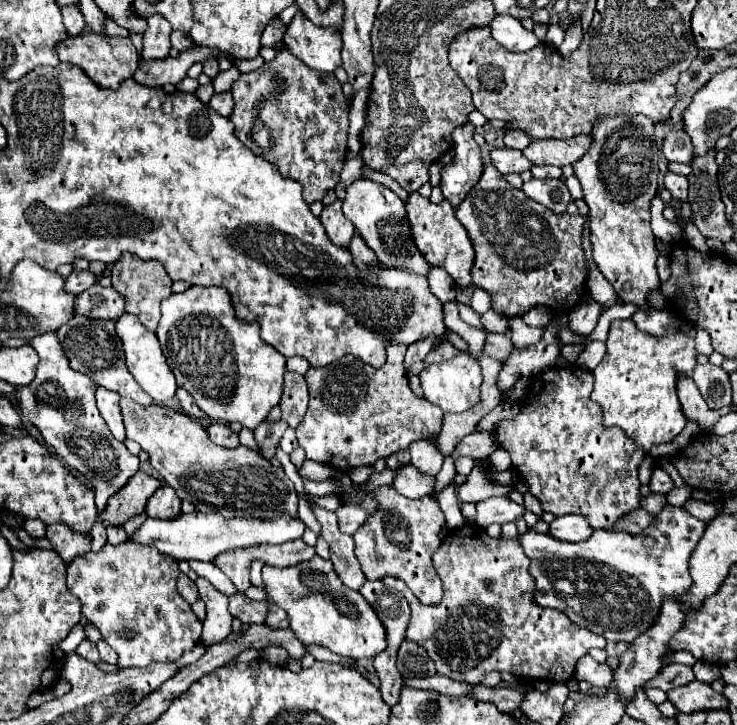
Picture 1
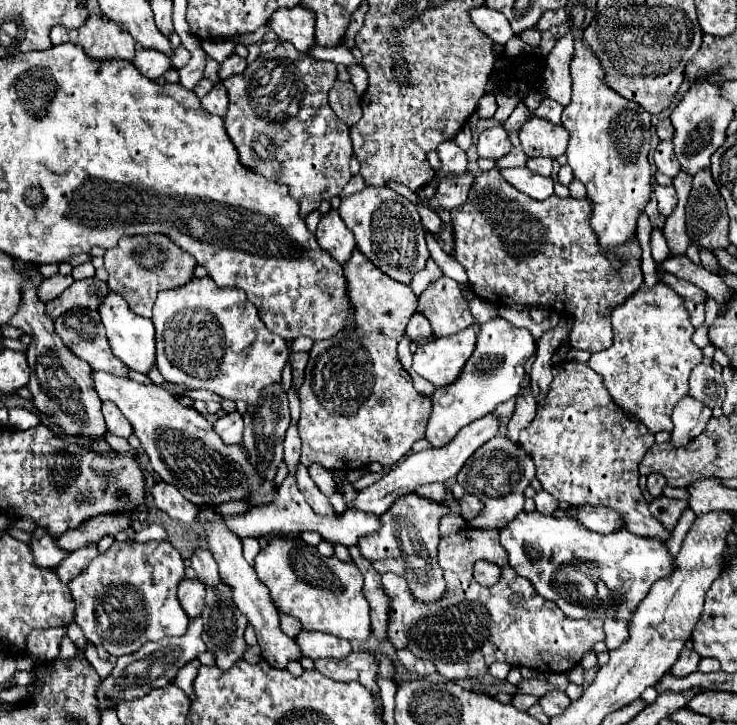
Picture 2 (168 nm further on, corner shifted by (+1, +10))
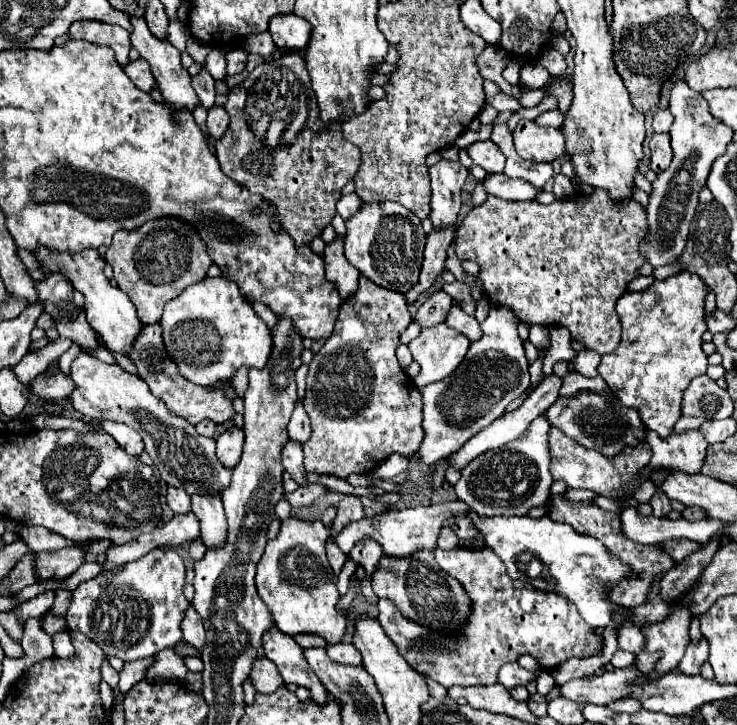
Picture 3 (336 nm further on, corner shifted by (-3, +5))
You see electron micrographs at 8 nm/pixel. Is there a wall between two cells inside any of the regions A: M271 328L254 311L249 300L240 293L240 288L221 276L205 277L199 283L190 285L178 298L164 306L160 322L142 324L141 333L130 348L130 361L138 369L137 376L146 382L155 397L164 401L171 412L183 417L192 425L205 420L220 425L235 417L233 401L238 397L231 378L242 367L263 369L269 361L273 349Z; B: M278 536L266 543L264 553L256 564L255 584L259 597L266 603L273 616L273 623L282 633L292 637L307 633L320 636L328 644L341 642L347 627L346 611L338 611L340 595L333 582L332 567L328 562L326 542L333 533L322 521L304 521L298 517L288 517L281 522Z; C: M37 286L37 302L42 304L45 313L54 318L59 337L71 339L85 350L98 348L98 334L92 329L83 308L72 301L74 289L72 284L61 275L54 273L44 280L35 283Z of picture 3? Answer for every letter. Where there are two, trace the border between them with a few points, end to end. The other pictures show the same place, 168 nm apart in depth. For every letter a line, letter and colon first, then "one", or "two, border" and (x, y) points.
A: two, border (159, 322), (164, 348), (182, 376), (204, 386), (223, 379), (230, 380)
B: one
C: one

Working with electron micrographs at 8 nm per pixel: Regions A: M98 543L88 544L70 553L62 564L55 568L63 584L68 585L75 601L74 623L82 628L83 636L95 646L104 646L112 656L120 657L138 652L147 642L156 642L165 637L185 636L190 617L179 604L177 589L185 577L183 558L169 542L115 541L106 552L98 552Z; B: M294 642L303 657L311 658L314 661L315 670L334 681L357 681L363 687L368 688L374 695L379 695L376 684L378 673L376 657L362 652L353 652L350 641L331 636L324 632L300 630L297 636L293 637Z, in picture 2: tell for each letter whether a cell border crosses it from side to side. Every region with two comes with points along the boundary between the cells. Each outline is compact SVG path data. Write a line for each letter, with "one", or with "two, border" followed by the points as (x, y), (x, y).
A: two, border (98, 553), (82, 569), (68, 585)
B: two, border (352, 652), (344, 658), (335, 659), (328, 657), (315, 658), (313, 660)

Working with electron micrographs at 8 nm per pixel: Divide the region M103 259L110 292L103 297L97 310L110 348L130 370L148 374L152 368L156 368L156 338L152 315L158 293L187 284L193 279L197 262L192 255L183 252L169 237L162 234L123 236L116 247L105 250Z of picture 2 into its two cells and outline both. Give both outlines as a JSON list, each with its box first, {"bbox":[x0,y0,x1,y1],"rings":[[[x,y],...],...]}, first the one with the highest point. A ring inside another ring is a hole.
[{"bbox":[103,234,197,319],"rings":[[[162,234],[123,236],[116,247],[105,250],[103,259],[110,291],[120,294],[138,316],[149,319],[152,319],[158,293],[187,284],[193,279],[193,270],[197,265],[192,255],[183,252],[169,237]]]},{"bbox":[97,291,156,374],"rings":[[[112,291],[103,297],[102,304],[97,310],[106,331],[110,348],[125,366],[142,374],[148,374],[152,368],[156,368],[156,338],[152,319],[138,316],[130,309],[128,302],[120,294]]]}]

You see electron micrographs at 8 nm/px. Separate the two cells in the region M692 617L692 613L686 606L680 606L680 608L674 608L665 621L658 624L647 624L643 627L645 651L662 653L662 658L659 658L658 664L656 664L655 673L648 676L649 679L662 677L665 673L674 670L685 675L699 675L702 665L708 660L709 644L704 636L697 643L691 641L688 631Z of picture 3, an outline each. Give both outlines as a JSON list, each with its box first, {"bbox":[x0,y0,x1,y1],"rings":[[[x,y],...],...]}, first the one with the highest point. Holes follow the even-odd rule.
[{"bbox":[643,606,692,679],"rings":[[[680,606],[674,608],[665,621],[643,627],[645,651],[662,653],[662,658],[659,658],[656,664],[655,673],[648,676],[649,679],[656,679],[677,670],[686,646],[691,641],[688,631],[692,617],[686,606]]]},{"bbox":[677,636,709,675],"rings":[[[704,636],[697,643],[690,641],[686,646],[682,660],[677,665],[677,670],[685,675],[699,675],[702,665],[708,660],[708,656],[709,644]]]}]

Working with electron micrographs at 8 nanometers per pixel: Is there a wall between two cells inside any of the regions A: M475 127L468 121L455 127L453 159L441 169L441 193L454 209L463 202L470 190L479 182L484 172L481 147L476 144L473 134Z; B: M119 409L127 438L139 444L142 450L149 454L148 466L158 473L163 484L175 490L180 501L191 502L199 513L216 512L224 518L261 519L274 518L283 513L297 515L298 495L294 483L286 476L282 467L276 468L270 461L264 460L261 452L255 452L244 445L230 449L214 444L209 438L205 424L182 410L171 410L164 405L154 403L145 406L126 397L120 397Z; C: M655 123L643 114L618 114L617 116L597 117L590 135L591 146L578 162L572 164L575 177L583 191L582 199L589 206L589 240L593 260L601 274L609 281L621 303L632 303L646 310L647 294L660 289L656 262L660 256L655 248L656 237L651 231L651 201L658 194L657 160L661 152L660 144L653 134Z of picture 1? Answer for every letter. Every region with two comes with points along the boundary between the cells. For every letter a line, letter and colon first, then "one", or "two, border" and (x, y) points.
A: one
B: one
C: one

